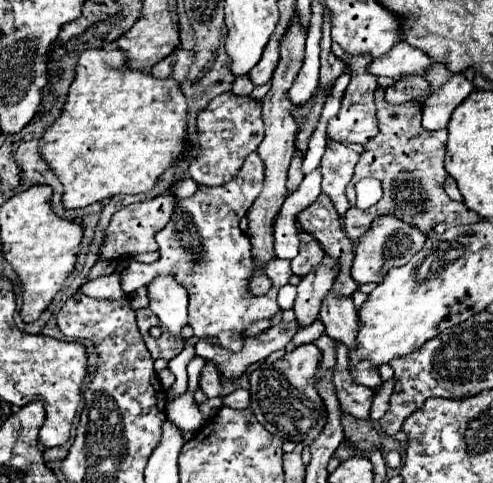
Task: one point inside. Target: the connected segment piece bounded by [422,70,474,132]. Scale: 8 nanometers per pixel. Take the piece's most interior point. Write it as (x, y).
(436, 112)

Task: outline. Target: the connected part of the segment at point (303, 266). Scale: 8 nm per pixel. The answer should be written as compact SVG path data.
M300 230L300 252L292 260L292 272L308 274L308 270L312 270L314 266L320 264L320 258L324 258L324 250L322 250L320 242L312 234Z

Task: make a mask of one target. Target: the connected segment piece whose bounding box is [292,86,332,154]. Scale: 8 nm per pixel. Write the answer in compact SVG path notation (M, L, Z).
M318 86L318 90L314 90L314 94L308 102L294 106L292 116L296 118L296 124L298 124L298 132L296 132L296 150L298 152L304 154L308 150L310 136L316 130L316 124L320 120L320 112L322 112L324 102L330 94L332 94L332 86L328 86L328 88Z

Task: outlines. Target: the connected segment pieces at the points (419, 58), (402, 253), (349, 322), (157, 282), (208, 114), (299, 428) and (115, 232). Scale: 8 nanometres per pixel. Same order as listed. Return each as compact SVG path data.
M398 42L388 54L376 58L370 66L370 72L376 76L398 78L402 74L426 72L432 64L431 58L418 48L412 48L406 42Z
M378 218L370 230L358 240L354 262L350 268L350 276L356 280L356 284L368 284L368 282L380 282L382 276L398 266L404 266L416 252L422 250L426 242L426 236L420 234L416 228L400 222L398 218Z
M328 290L320 308L320 320L326 324L328 336L350 348L354 346L360 322L356 318L356 306L348 296L340 296L334 290Z
M156 276L148 286L148 300L150 300L150 310L160 318L162 326L180 338L182 328L188 324L188 292L184 286L180 286L172 276Z
M230 92L220 94L220 98L214 98L204 110L198 112L196 132L200 152L192 158L188 172L198 184L220 186L236 176L246 156L262 142L264 122L260 118L260 102L250 100L248 96L234 96Z
M304 344L292 352L286 352L276 362L256 364L250 374L250 408L268 432L296 444L304 442L306 438L318 438L326 422L324 402L318 398L318 390L314 388L314 376L320 366L320 358L322 352L316 348L316 344Z
M164 194L164 196L156 196L156 198L150 198L150 200L144 200L138 204L130 204L126 208L118 210L106 228L102 246L98 248L100 258L118 260L118 258L130 258L130 256L142 254L142 252L156 252L158 244L156 244L154 236L168 224L174 206L176 206L176 198L172 194Z

